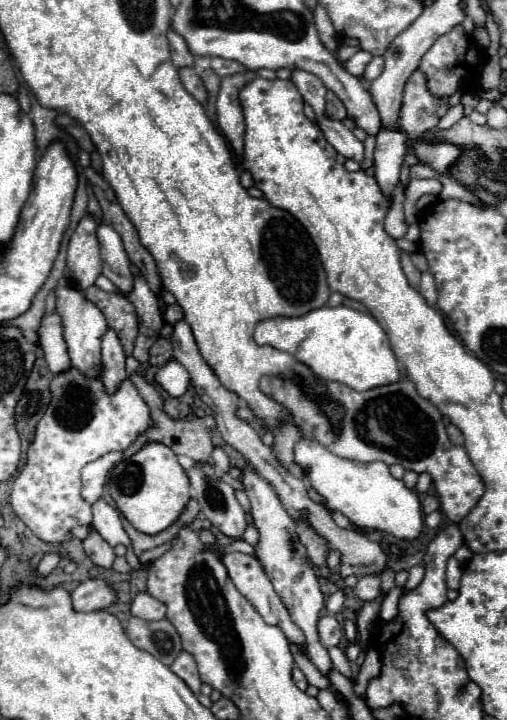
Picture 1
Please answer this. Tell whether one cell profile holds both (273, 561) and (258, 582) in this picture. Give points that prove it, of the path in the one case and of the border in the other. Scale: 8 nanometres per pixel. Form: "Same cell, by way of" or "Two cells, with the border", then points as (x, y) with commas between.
Two cells, with the border (255, 555), (263, 565), (265, 574), (271, 580), (277, 596), (281, 598), (281, 602), (287, 608), (291, 620), (303, 632), (305, 639), (303, 648)

